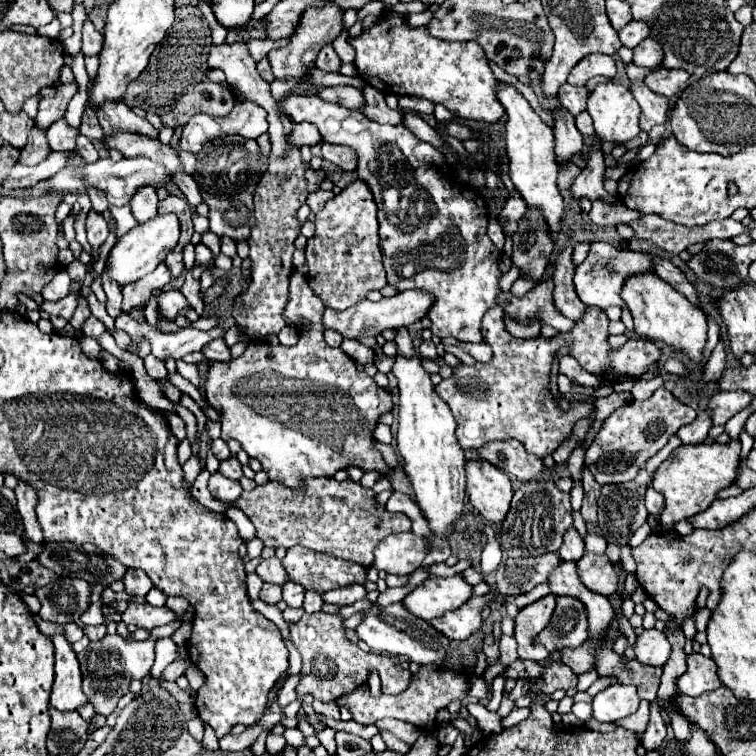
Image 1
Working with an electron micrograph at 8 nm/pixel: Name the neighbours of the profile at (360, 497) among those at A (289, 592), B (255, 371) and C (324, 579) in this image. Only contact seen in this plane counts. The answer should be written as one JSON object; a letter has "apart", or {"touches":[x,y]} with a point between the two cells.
{"A":"apart","B":{"touches":[303,482]},"C":{"touches":[327,554]}}

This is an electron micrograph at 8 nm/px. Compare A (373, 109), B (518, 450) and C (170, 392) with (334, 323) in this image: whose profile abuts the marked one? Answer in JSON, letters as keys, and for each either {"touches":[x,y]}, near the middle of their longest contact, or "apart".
{"A":"apart","B":"apart","C":"apart"}

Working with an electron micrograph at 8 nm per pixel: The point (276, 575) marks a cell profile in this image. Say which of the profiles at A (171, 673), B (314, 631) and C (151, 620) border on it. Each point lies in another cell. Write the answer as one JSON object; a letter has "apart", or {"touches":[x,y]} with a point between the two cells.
{"A":"apart","B":"apart","C":"apart"}

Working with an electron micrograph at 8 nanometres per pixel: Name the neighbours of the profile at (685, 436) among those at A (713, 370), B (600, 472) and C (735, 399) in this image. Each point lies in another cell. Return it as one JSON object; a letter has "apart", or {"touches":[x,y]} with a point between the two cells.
{"A":"apart","B":{"touches":[687,423]},"C":{"touches":[709,413]}}

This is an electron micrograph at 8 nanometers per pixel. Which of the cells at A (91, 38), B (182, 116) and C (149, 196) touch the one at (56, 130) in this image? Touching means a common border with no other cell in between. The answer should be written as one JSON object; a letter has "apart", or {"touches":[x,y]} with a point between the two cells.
{"A":"apart","B":"apart","C":"apart"}

